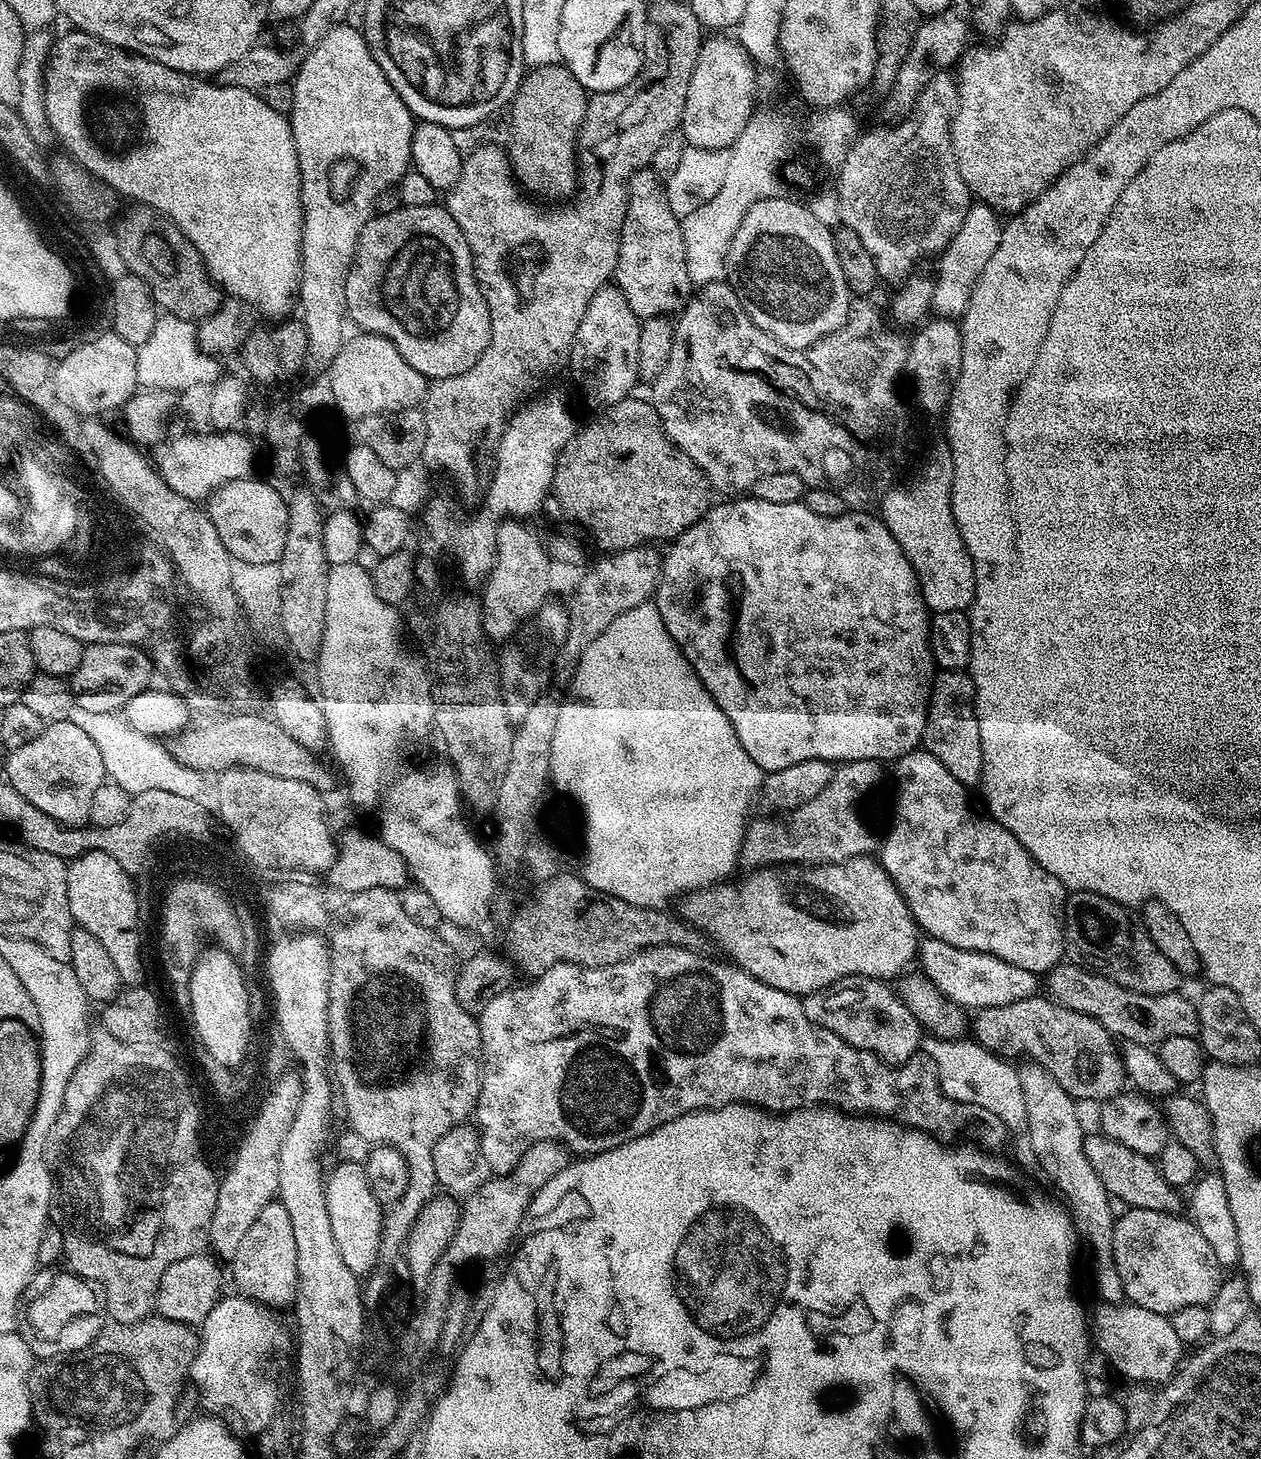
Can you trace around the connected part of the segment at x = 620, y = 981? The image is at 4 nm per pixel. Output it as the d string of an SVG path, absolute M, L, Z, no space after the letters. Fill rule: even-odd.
M662 944L653 948L644 948L641 952L636 952L628 960L623 960L617 964L611 964L605 968L584 968L580 964L555 964L550 966L542 973L535 977L525 988L512 988L509 992L500 992L497 996L492 996L483 1001L482 1007L478 1012L478 1023L480 1025L480 1046L482 1049L482 1075L480 1078L480 1096L476 1100L476 1111L474 1113L475 1123L478 1125L480 1134L480 1156L483 1159L496 1160L503 1152L519 1153L525 1146L542 1142L543 1140L553 1140L564 1145L569 1153L575 1154L577 1157L583 1158L586 1156L597 1156L599 1152L606 1150L614 1150L618 1146L628 1144L632 1140L636 1140L640 1136L645 1136L647 1132L653 1132L658 1126L662 1126L666 1122L670 1122L679 1116L685 1116L691 1112L705 1112L707 1108L724 1108L727 1104L747 1104L748 1107L757 1110L763 1110L769 1114L783 1114L792 1112L795 1108L810 1108L813 1106L831 1106L841 1110L874 1110L875 1115L880 1118L888 1118L893 1114L892 1108L888 1104L884 1104L888 1100L888 1083L892 1080L893 1069L889 1065L884 1064L874 1054L870 1054L866 1050L858 1050L854 1046L850 1046L846 1042L842 1042L842 1038L838 1038L838 1034L830 1034L830 1030L826 1030L822 1026L812 1024L810 1018L806 1018L804 1013L804 1002L801 997L794 995L786 990L778 990L774 986L764 984L761 980L755 980L743 968L733 966L731 963L719 964L716 960L711 960L708 954L701 954L694 950L686 950L678 946L670 944Z

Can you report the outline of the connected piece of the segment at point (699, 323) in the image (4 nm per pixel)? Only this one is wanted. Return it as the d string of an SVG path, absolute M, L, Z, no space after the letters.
M721 279L703 285L684 305L678 319L674 324L676 333L670 358L650 384L650 403L658 414L665 436L703 470L715 491L717 488L720 492L732 492L728 494L744 494L758 478L792 468L800 468L805 485L811 486L816 470L808 470L808 460L816 456L816 416L812 420L812 430L804 430L805 446L782 434L774 438L770 430L764 430L764 436L760 436L760 430L756 430L756 418L752 416L752 327L755 322L746 314L731 284Z

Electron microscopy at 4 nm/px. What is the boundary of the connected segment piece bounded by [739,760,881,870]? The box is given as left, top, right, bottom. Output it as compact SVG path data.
M874 760L841 763L833 771L830 786L810 798L808 804L787 813L781 824L776 820L753 819L744 831L739 863L748 870L768 870L773 866L840 864L855 856L875 853L878 832L876 836L868 819L872 816L872 791L880 784L880 768Z

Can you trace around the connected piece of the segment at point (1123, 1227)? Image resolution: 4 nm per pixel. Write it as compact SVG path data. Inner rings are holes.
M1128 1208L1125 1213L1115 1221L1113 1230L1113 1262L1121 1275L1125 1297L1131 1303L1167 1317L1182 1310L1182 1306L1211 1304L1222 1283L1222 1275L1220 1260L1211 1242L1200 1233L1203 1231L1191 1219L1183 1220L1183 1215L1174 1212Z

